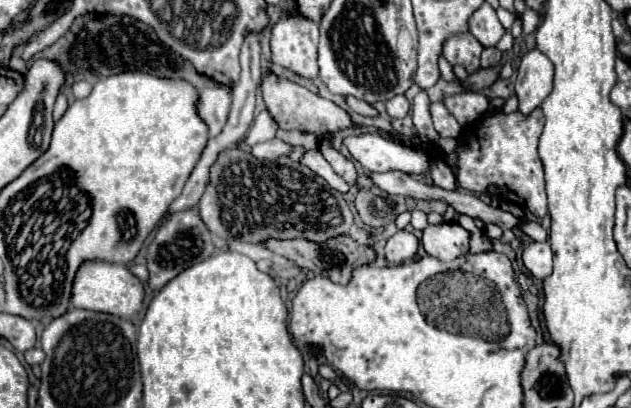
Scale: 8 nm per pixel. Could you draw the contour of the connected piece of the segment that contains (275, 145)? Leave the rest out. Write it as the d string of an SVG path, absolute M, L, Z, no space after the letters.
M274 138L274 140L268 140L268 142L252 146L252 156L256 156L258 160L276 160L278 156L290 154L290 150L292 150L290 144Z

